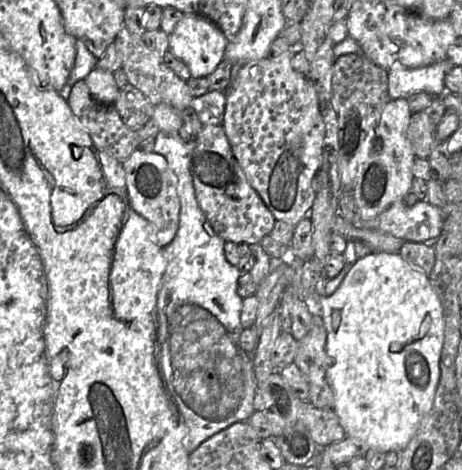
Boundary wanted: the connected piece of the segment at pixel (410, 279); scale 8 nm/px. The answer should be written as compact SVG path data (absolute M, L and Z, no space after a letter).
M371 252L360 257L353 264L346 264L349 270L336 291L319 299L318 311L327 332L326 339L326 379L334 394L334 407L347 437L358 442L362 449L383 452L401 452L415 434L418 425L432 407L440 377L440 357L444 343L444 316L439 297L434 291L428 275L405 261L399 253Z

